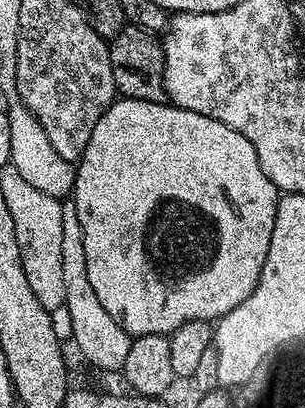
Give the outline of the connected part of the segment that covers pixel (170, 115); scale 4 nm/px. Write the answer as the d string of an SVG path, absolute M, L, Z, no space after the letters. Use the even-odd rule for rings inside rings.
M130 97L114 100L99 123L95 123L95 131L91 131L91 143L87 143L80 161L76 162L71 194L71 203L79 215L83 231L83 251L91 288L99 298L99 303L103 303L107 315L111 315L111 319L115 319L115 323L119 323L119 327L123 327L133 337L168 335L183 327L183 323L192 321L216 322L233 308L239 307L256 287L264 261L268 258L278 198L279 190L275 183L267 179L267 175L263 175L263 167L259 167L253 145L247 143L243 135L230 133L226 125L221 125L215 119L207 119L207 115L199 115L195 111L178 109L172 103L151 103Z

